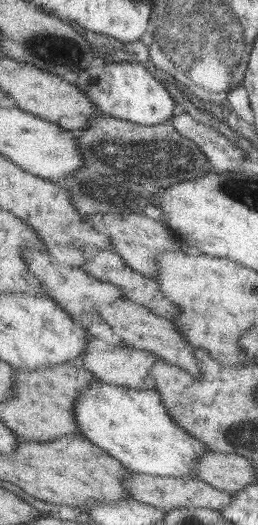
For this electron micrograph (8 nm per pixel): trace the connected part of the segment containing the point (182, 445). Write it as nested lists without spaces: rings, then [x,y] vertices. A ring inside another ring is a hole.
[[[96,379],[79,395],[74,413],[82,437],[88,437],[92,445],[96,443],[96,447],[102,447],[104,453],[118,459],[124,467],[128,467],[128,473],[136,472],[163,477],[196,476],[195,465],[199,463],[199,457],[203,457],[207,450],[210,450],[206,443],[189,434],[174,421],[163,404],[161,395],[154,388],[130,389]]]

